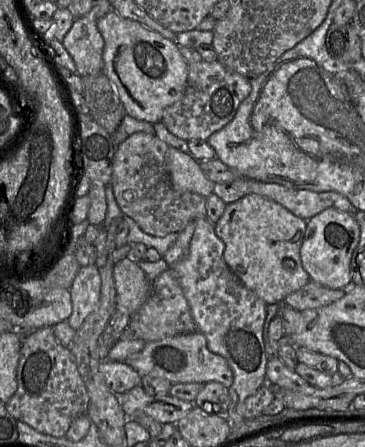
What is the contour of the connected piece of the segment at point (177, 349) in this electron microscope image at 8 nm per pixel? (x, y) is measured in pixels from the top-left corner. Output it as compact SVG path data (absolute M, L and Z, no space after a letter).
M199 331L146 342L140 352L131 355L123 362L141 376L162 377L171 384L219 382L229 388L233 383L233 374L226 360L208 349L206 337Z

